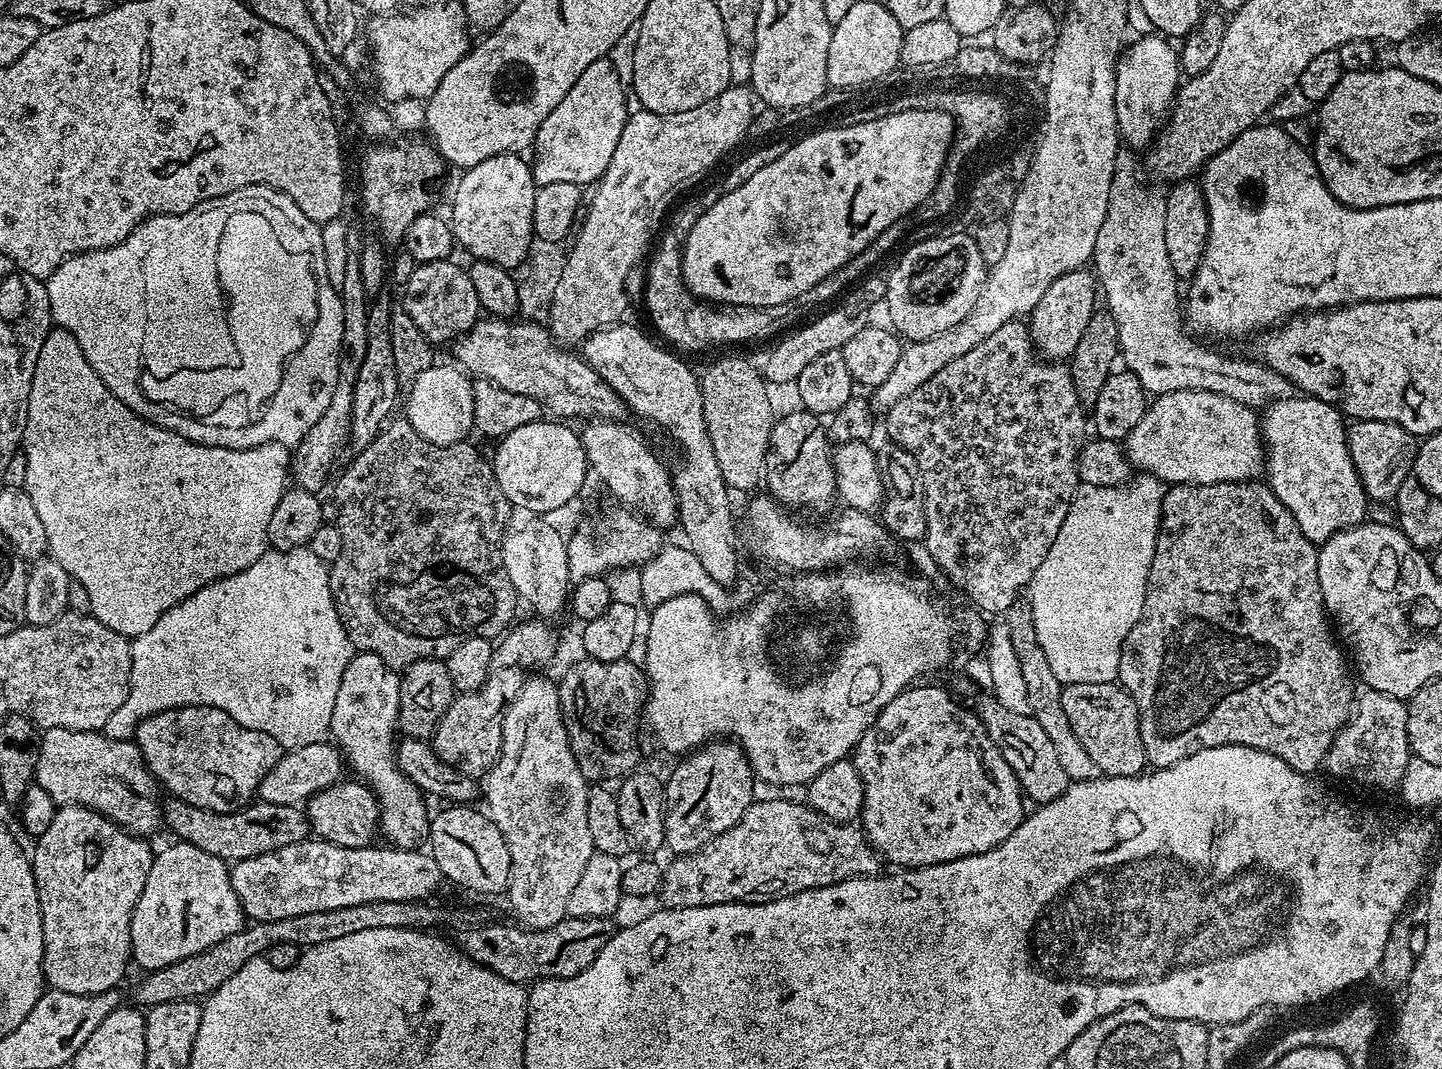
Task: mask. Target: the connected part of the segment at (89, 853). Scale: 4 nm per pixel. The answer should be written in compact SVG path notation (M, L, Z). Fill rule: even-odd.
M66 804L57 807L54 822L46 829L46 834L35 837L36 849L31 849L32 873L38 890L38 902L42 914L42 938L44 939L44 979L49 989L65 992L66 994L98 994L111 992L117 987L116 983L124 976L128 964L132 960L132 939L130 938L130 922L132 911L142 894L142 886L146 886L146 878L150 874L150 866L154 855L147 839L133 836L124 828L119 828L113 820L107 820L100 812L92 808L83 808L81 804Z

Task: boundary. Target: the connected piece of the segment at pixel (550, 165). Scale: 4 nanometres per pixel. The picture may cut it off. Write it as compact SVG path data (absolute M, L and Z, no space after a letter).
M605 58L590 62L578 82L570 86L570 94L566 94L566 98L550 110L546 122L542 122L533 156L530 156L533 184L550 186L550 182L566 182L580 175L596 182L603 176L606 166L610 166L618 138L622 138L622 126L630 115L630 108L624 105L625 81L624 84L620 81L620 72L610 61Z

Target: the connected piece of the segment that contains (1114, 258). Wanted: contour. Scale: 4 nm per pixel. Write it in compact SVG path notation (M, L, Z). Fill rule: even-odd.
M1132 176L1119 177L1118 182L1113 183L1110 190L1110 198L1108 199L1108 209L1106 210L1106 218L1102 222L1102 230L1098 230L1098 242L1094 242L1094 250L1092 251L1091 263L1096 264L1094 267L1095 275L1098 277L1099 287L1102 289L1102 300L1106 303L1107 311L1112 313L1118 326L1118 338L1120 339L1120 356L1122 357L1123 367L1127 371L1133 372L1138 378L1138 382L1142 382L1145 393L1151 394L1153 397L1162 394L1170 394L1174 390L1206 390L1214 394L1222 394L1226 398L1230 398L1239 404L1245 404L1247 408L1258 410L1263 406L1274 403L1276 400L1284 400L1287 396L1293 395L1294 388L1289 384L1288 380L1278 374L1274 370L1270 370L1267 364L1259 359L1239 360L1236 356L1223 356L1220 352L1211 352L1204 344L1195 344L1190 337L1184 336L1184 332L1180 329L1180 320L1182 324L1182 296L1176 293L1176 283L1178 277L1176 271L1170 266L1170 254L1166 254L1166 210L1168 209L1168 198L1165 189L1147 188L1144 184L1136 184L1136 180Z

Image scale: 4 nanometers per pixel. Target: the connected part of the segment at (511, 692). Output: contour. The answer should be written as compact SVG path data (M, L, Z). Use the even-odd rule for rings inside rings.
M531 618L525 624L517 623L503 633L502 639L492 649L490 670L486 682L476 692L457 695L440 719L431 746L450 766L462 770L467 776L483 777L494 766L502 750L502 722L504 709L520 693L526 679L524 668L536 668L544 664L556 652L556 636L547 628L545 621Z

